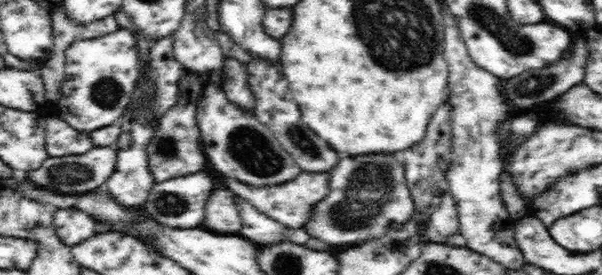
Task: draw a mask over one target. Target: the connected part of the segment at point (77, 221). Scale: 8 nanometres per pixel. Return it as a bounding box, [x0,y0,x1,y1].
[54,210,97,246]

